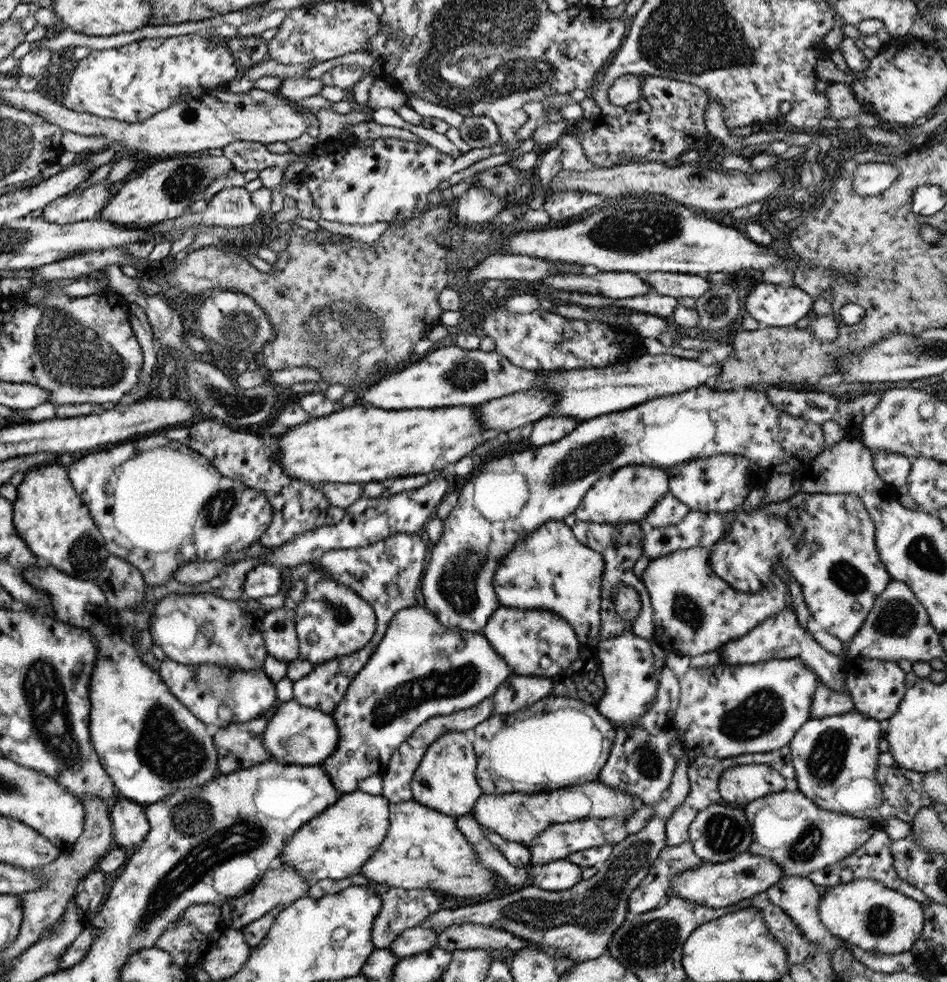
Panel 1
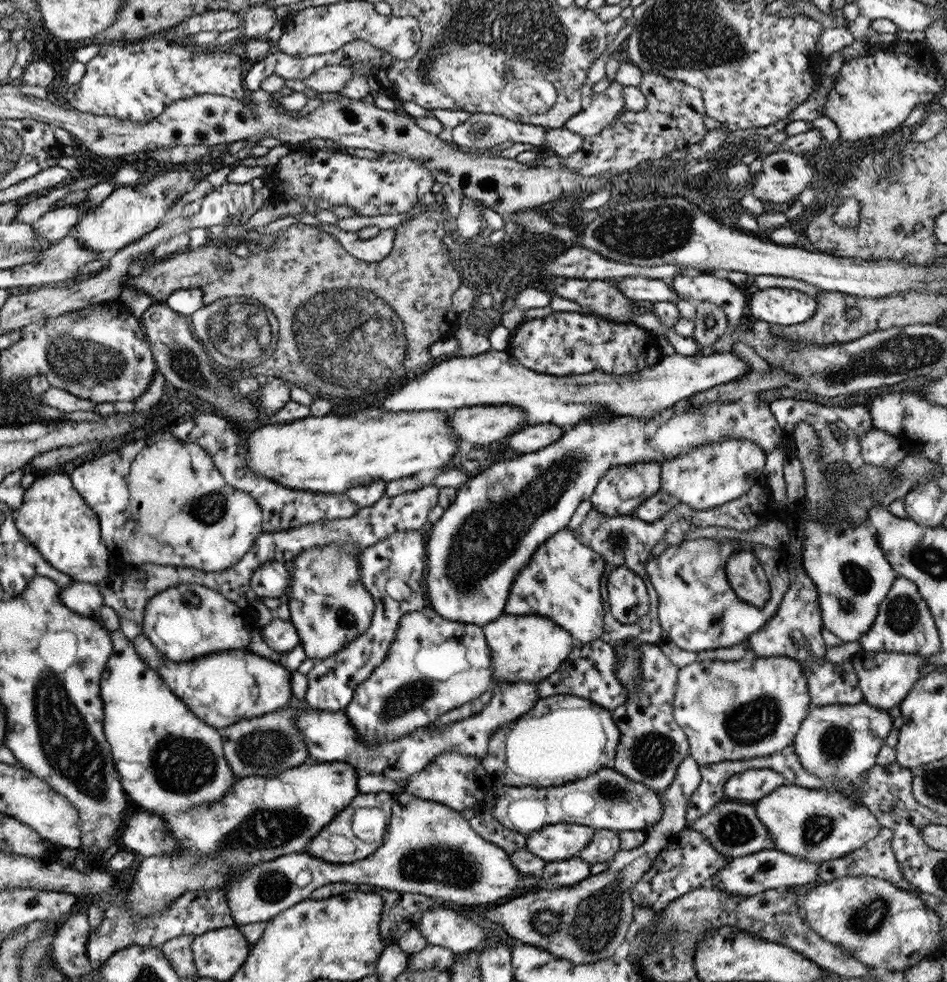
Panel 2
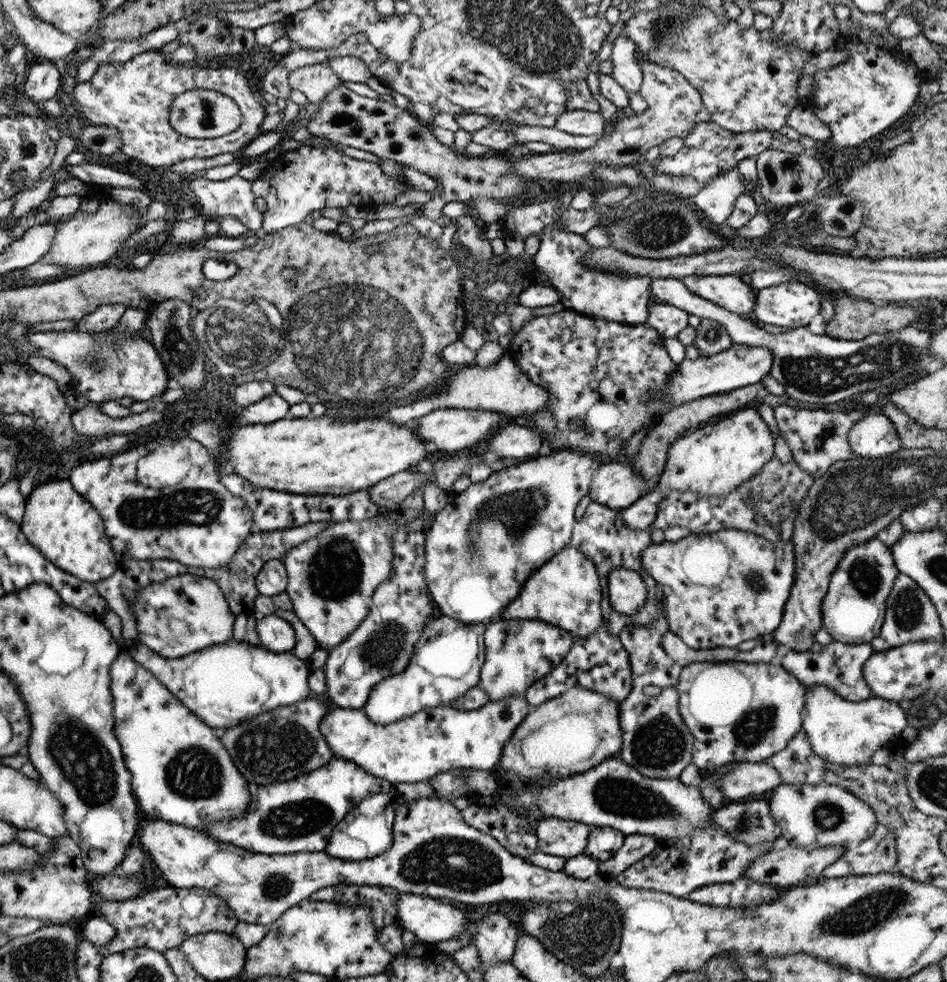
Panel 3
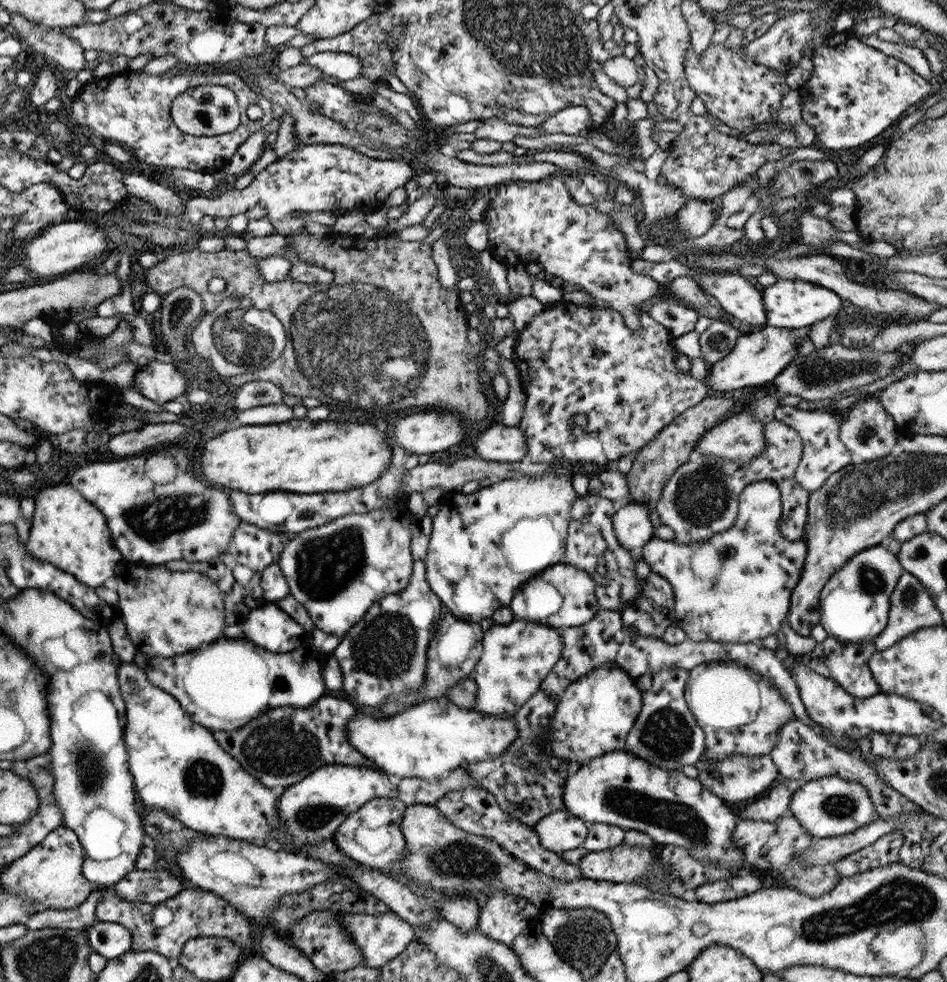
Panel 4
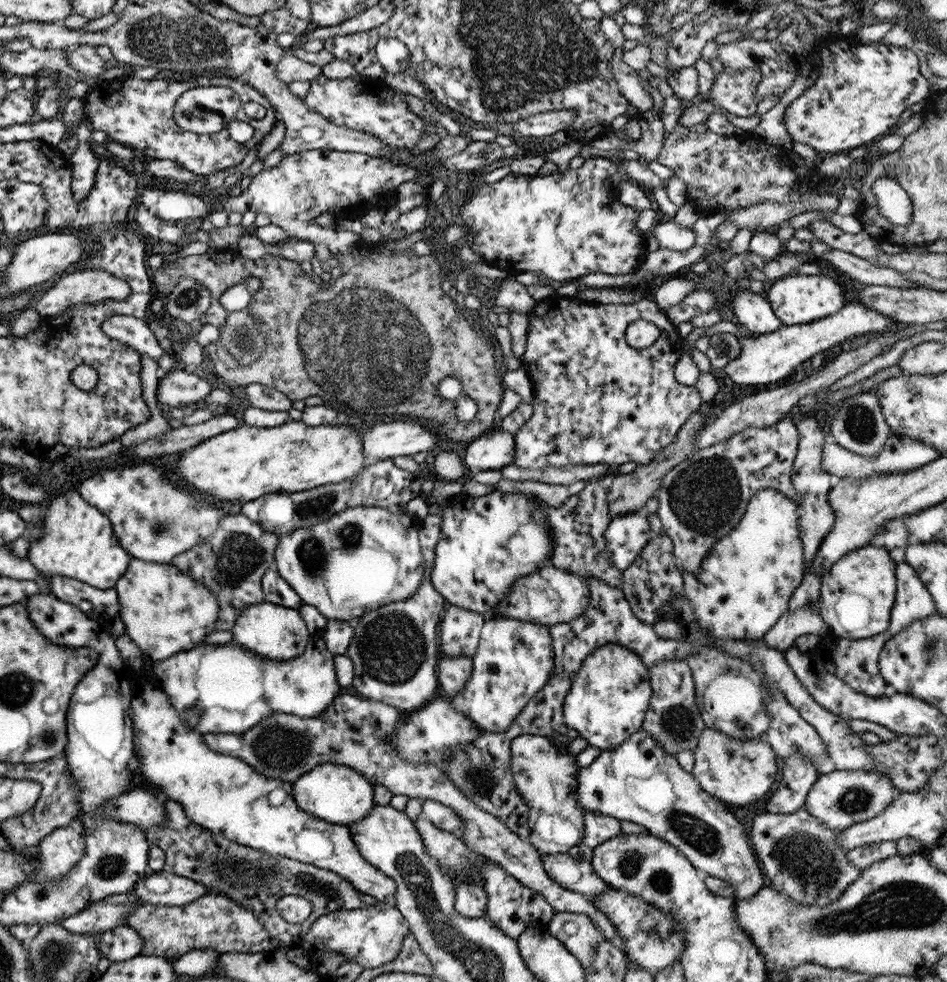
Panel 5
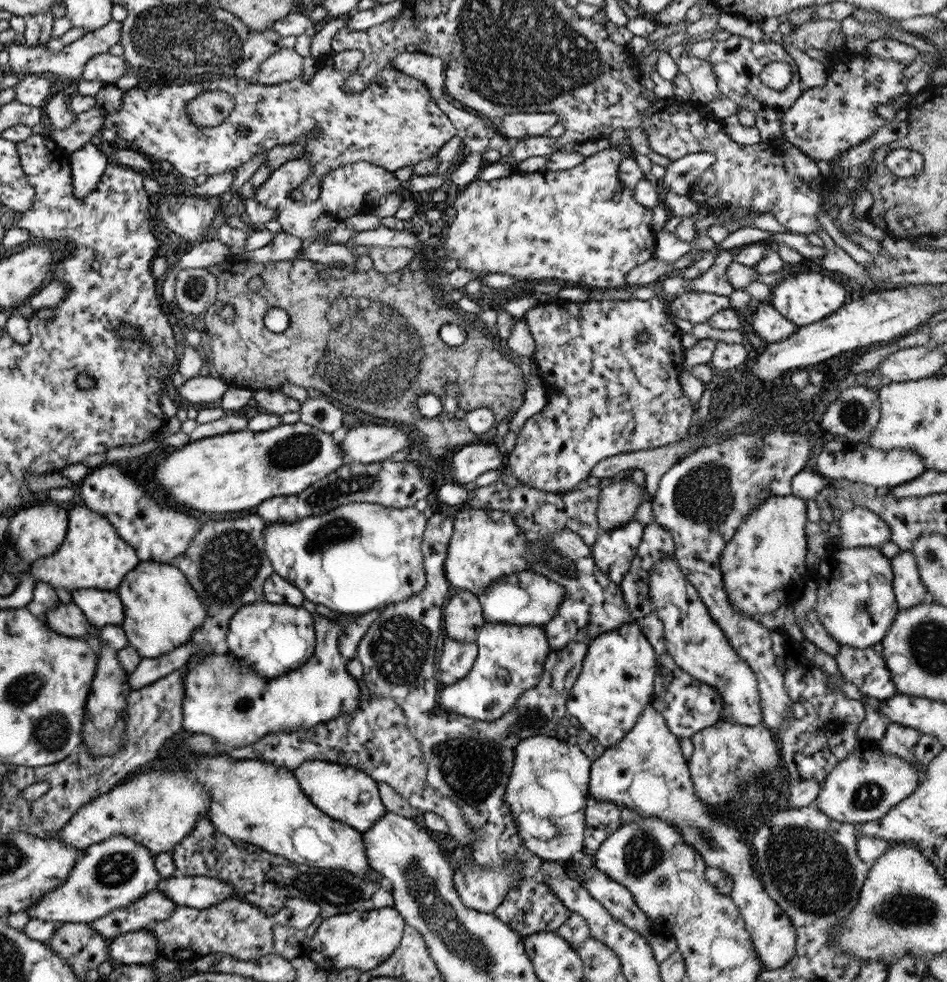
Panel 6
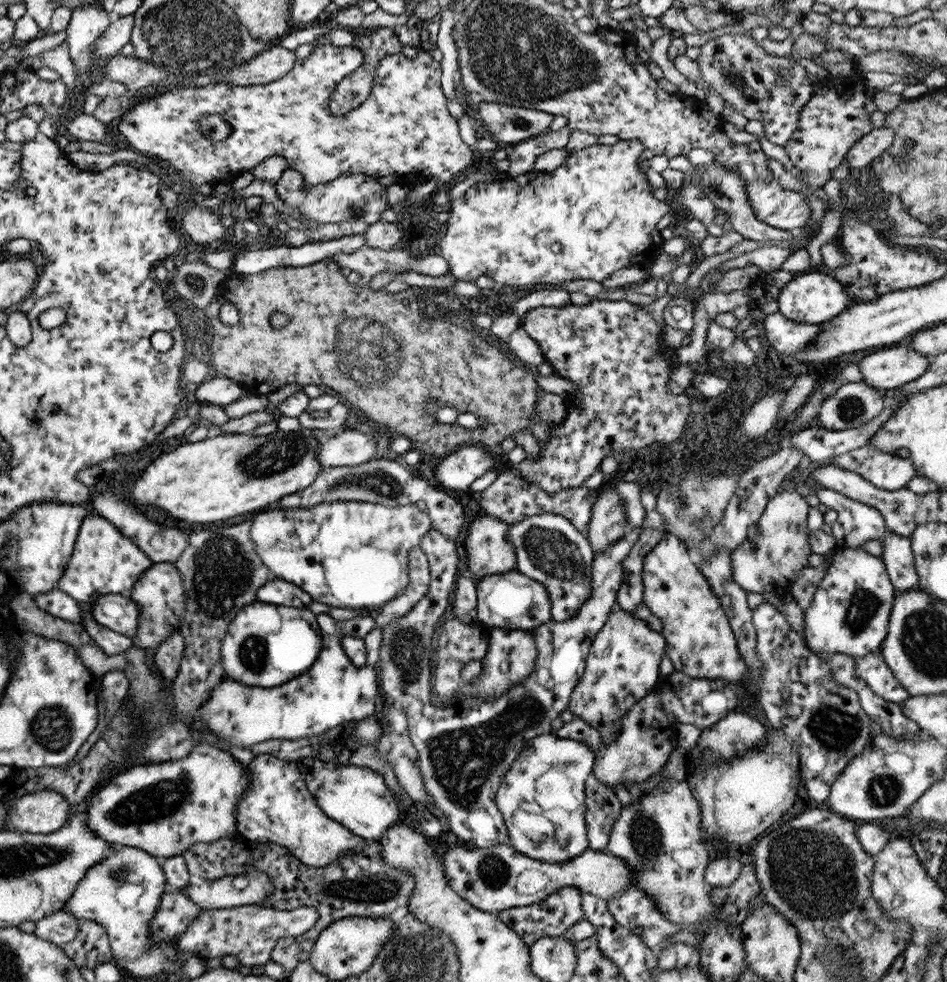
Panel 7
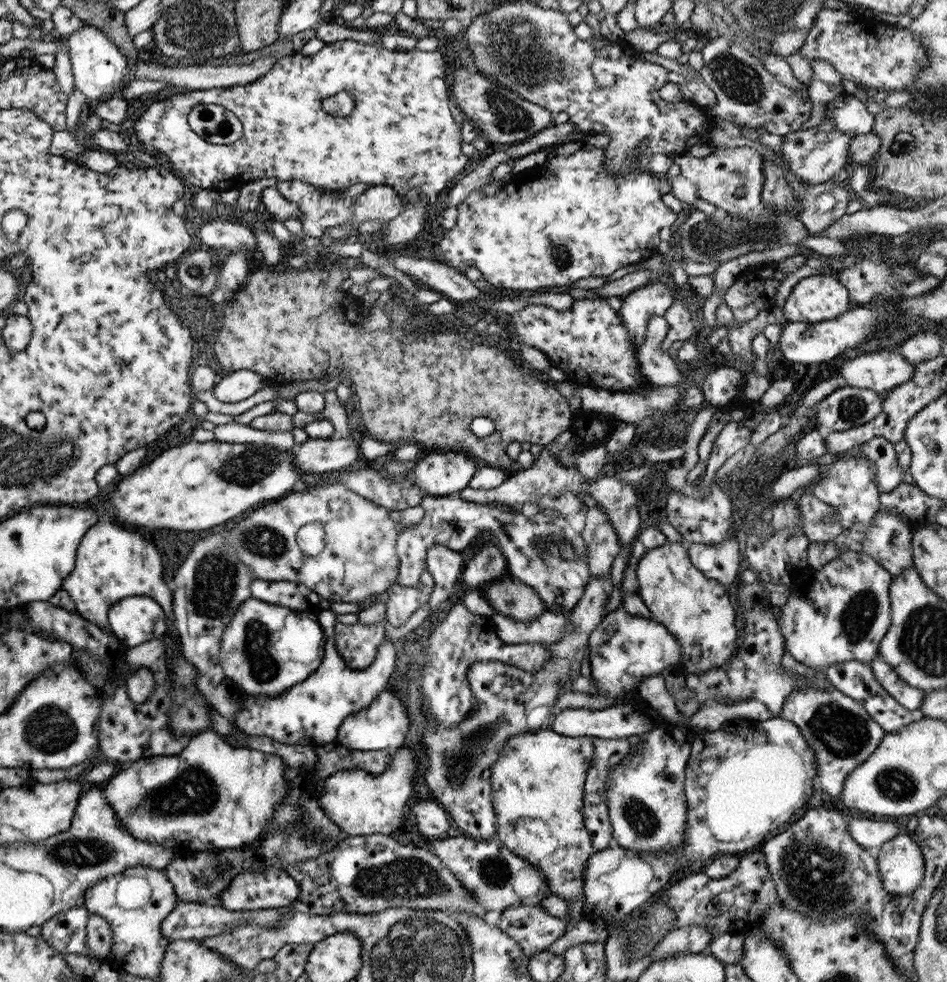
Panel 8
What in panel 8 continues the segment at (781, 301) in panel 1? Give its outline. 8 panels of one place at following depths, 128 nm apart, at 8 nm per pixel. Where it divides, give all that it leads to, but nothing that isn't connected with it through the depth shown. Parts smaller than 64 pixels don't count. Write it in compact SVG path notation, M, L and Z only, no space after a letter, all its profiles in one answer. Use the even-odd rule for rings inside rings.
M830 272L797 281L785 299L782 313L787 321L813 324L837 318L852 306L847 289Z

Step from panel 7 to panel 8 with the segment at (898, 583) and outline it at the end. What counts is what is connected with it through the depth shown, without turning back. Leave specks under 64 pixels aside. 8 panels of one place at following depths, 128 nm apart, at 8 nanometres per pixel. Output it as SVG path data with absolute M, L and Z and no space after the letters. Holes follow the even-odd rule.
M879 505L874 521L865 531L860 543L868 554L891 578L912 564L912 530L898 519L897 513Z

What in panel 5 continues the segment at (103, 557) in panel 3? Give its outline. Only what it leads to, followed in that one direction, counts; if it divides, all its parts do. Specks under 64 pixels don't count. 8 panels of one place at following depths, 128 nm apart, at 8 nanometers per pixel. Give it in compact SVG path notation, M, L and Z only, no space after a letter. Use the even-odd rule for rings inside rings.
M76 491L57 494L43 503L44 531L40 539L29 543L28 562L43 578L65 576L93 588L114 588L117 578L127 569L131 556L121 548L104 513L84 502Z

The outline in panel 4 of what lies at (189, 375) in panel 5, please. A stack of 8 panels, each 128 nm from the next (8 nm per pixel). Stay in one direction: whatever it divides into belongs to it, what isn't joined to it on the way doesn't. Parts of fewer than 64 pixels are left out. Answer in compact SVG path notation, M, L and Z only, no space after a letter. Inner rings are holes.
M143 359L143 364L140 369L134 372L134 390L139 392L147 400L154 400L159 405L164 404L169 400L176 400L178 396L181 396L186 389L186 386L190 383L185 379L184 373L181 373L174 365L173 362L168 362L156 359Z

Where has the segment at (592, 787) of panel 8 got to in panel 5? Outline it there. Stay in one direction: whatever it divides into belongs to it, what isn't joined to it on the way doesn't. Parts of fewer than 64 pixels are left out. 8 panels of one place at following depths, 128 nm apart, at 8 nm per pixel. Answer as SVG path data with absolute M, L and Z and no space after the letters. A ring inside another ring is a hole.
M598 812L584 813L583 822L581 843L590 849L620 833L620 821Z

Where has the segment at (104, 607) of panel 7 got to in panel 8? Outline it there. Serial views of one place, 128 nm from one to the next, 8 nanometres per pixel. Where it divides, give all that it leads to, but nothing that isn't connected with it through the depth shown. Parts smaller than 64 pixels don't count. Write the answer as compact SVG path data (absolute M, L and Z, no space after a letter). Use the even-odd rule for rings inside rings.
M148 596L120 598L106 613L110 632L127 647L160 638L168 630L163 609Z

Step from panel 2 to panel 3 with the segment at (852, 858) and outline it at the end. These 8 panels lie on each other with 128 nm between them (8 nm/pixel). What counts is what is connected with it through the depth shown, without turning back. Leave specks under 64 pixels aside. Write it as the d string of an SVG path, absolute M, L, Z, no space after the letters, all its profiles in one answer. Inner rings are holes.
M877 824L871 836L847 847L829 863L822 870L822 877L829 879L891 872L896 861L894 840L894 832L882 824Z

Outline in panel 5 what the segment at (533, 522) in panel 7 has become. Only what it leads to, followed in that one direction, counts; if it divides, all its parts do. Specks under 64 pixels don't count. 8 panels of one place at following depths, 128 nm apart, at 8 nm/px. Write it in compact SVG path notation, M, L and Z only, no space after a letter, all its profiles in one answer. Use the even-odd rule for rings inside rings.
M583 575L579 577L579 580L587 586L589 591L590 599L587 611L569 622L549 623L554 652L554 674L558 674L558 676L571 674L572 678L581 666L582 660L602 644L618 644L623 648L628 648L641 659L641 662L644 662L648 669L664 660L681 661L686 656L698 652L699 643L703 643L703 641L659 638L653 632L651 625L645 625L633 616L620 588L601 583L593 577L583 577Z

